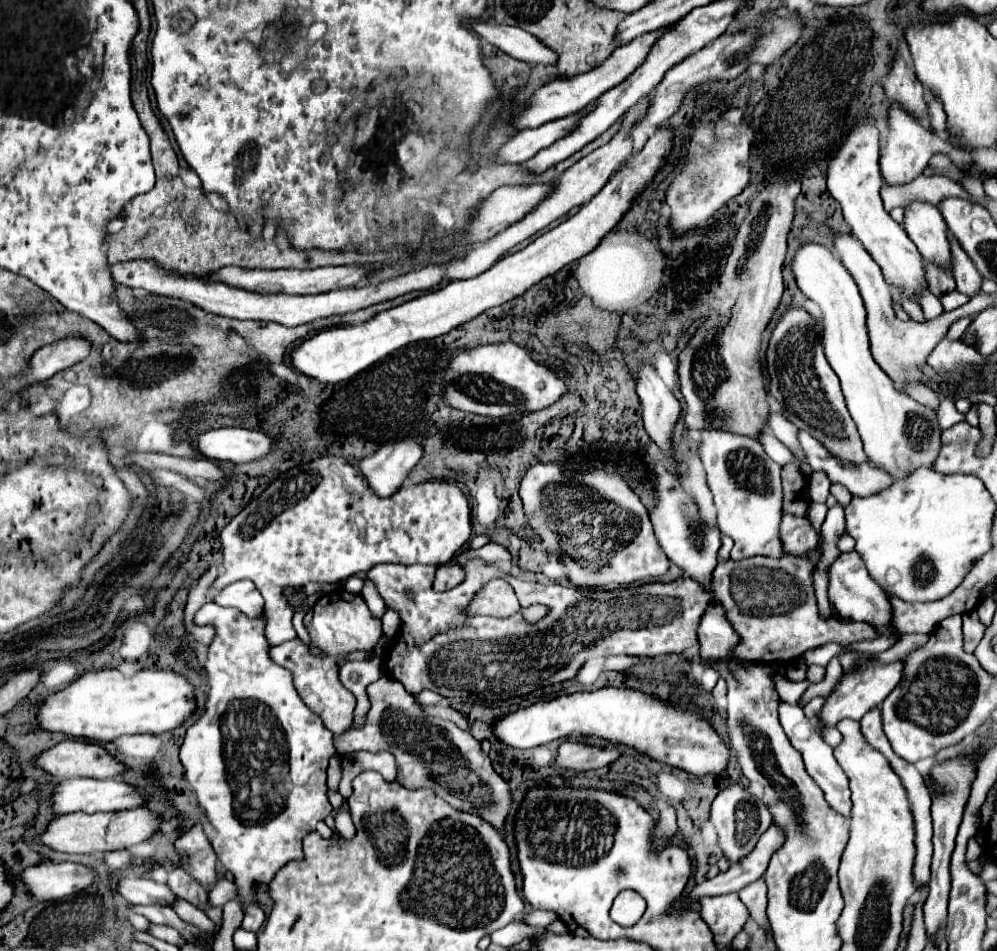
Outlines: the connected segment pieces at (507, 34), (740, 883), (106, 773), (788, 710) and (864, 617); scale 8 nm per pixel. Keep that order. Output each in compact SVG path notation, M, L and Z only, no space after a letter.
M472 22L470 26L480 38L488 40L502 52L530 62L530 64L552 64L556 62L556 54L546 48L538 38L528 34L518 26L494 24L494 22Z
M772 822L772 826L758 840L758 846L746 858L742 858L742 862L734 862L726 872L694 886L694 890L690 892L690 900L702 898L702 896L738 892L740 888L754 882L766 872L766 866L774 850L778 850L778 846L782 846L782 830L778 830L778 826L774 826Z
M64 740L54 748L38 754L36 768L44 770L54 778L116 778L124 766L118 764L100 744L82 740Z
M780 702L780 724L786 732L786 736L790 738L790 742L796 746L796 750L802 754L804 758L804 764L806 764L806 770L808 774L816 780L816 784L822 788L824 796L826 796L826 802L830 806L834 806L836 812L844 814L848 818L850 814L850 788L848 788L848 778L846 774L842 772L842 768L838 766L836 758L834 758L834 748L828 746L822 736L818 738L818 732L816 732L816 724L812 720L808 720L802 712L802 708L798 706L790 706L786 702Z
M856 550L840 554L840 558L832 564L828 598L836 616L856 622L870 622L884 636L898 636L890 628L890 602L886 598L886 592L870 578L870 572L866 572L866 564L862 562L862 556Z

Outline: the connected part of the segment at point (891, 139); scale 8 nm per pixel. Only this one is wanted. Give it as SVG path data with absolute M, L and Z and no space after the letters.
M898 102L890 104L888 110L888 130L886 130L886 144L884 144L884 152L880 154L880 170L884 180L890 186L896 184L906 184L912 182L916 176L922 174L924 166L928 164L928 160L934 154L946 154L960 170L968 170L972 166L972 158L966 152L960 152L956 148L952 148L944 138L938 138L936 134L932 134L930 130L926 130L918 118L914 114L910 114L908 110L904 110Z

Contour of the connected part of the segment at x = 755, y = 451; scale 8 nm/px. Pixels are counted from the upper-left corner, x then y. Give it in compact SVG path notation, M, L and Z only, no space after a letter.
M702 430L698 454L708 476L708 486L714 494L718 528L734 540L730 560L742 560L756 554L786 554L778 540L778 524L782 520L780 464L768 458L756 438L746 438L726 430Z

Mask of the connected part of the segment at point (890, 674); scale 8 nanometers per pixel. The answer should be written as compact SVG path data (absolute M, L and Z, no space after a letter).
M900 662L882 666L882 664L868 664L862 666L862 670L858 668L858 672L854 674L844 674L842 682L836 686L836 690L826 698L822 710L820 710L820 718L818 718L818 732L822 732L822 726L836 726L838 720L842 718L852 718L852 720L860 720L868 710L872 710L874 706L880 706L884 702L884 698L896 688L896 684L902 680L902 670L904 666Z

